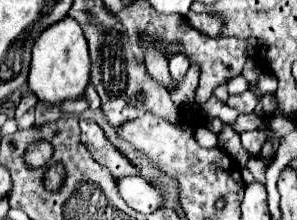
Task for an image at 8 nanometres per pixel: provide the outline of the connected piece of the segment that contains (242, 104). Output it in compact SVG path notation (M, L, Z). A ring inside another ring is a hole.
M245 90L243 94L235 94L235 96L229 94L229 98L227 98L225 104L229 108L235 108L241 114L251 114L255 110L255 106L257 106L257 98L249 90Z

